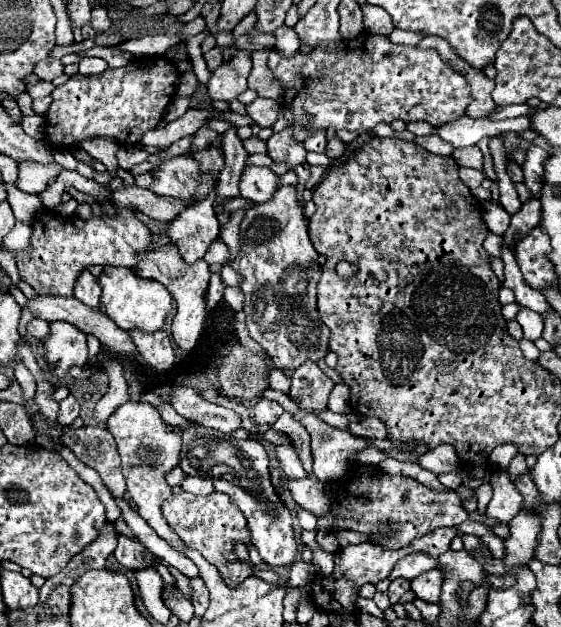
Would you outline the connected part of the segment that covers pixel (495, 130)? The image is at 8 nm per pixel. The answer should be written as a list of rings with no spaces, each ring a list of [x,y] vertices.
[[[464,115],[454,123],[450,121],[442,127],[436,127],[436,133],[444,141],[450,141],[454,147],[470,147],[470,145],[476,145],[482,137],[494,137],[508,131],[521,133],[529,129],[528,117],[490,121],[490,119],[470,119]]]

